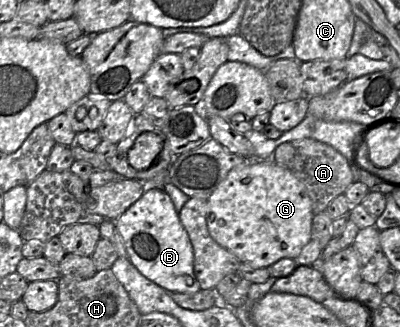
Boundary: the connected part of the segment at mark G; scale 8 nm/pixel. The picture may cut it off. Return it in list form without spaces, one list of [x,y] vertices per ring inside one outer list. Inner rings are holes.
[[[251,159],[233,168],[207,199],[206,223],[211,237],[241,263],[267,268],[280,259],[295,259],[312,239],[312,202],[303,185],[288,169],[271,160]]]

